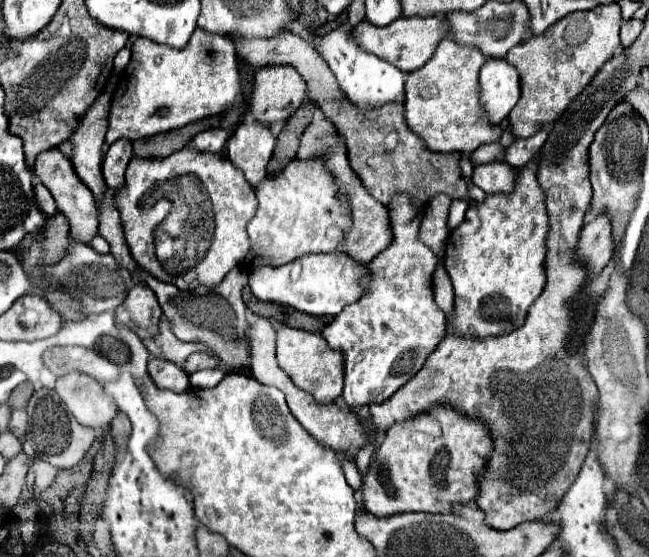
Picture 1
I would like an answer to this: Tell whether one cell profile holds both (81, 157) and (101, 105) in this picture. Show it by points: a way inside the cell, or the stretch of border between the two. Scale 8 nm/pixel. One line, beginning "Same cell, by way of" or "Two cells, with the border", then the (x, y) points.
Same cell, by way of (85, 130)

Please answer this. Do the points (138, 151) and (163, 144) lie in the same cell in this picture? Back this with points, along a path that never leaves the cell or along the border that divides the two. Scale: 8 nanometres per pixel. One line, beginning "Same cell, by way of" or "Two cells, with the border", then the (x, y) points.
Same cell, by way of (150, 148)

